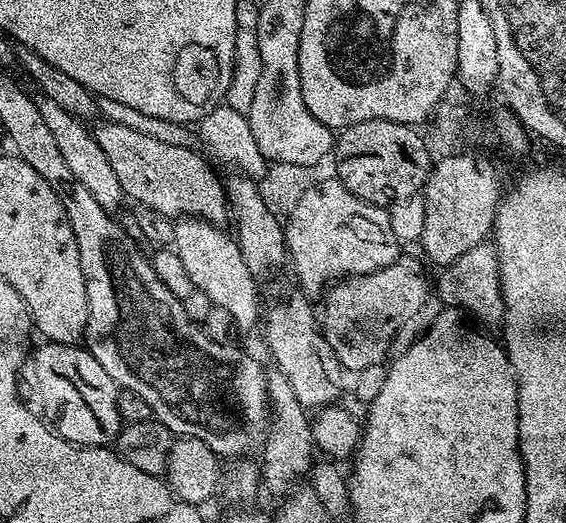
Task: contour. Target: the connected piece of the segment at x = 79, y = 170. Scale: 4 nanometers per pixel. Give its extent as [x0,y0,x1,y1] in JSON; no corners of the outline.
[35,93,126,212]

